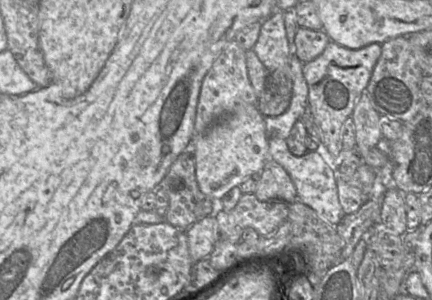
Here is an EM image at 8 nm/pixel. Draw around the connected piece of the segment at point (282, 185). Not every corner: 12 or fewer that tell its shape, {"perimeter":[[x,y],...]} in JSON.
{"perimeter":[[271,158],[254,195],[260,201],[298,200],[288,172]]}

